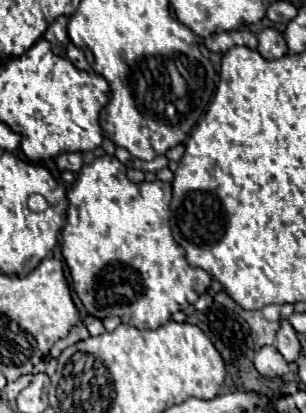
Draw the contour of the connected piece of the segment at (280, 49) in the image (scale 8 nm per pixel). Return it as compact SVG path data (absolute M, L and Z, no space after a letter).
M263 29L259 35L257 35L257 51L259 55L263 55L263 59L271 61L271 59L279 59L285 55L287 51L287 45L285 45L285 39L279 31L275 29Z

